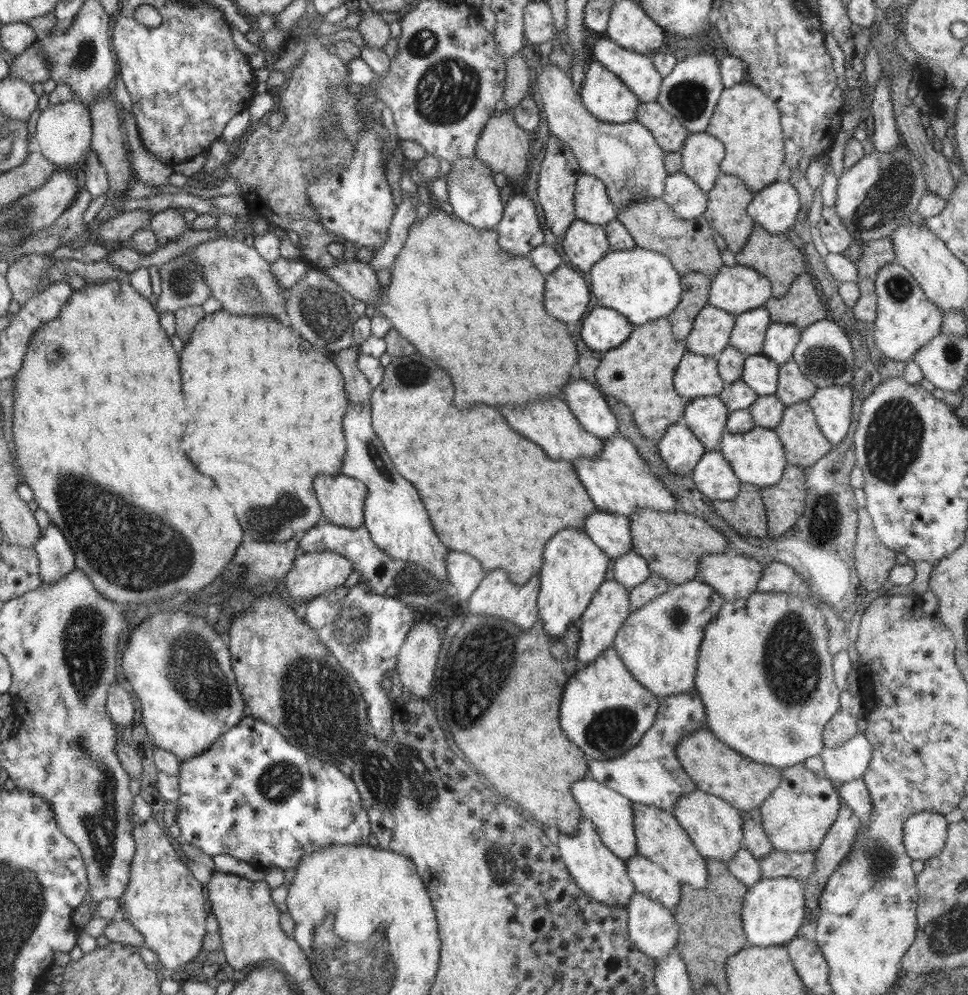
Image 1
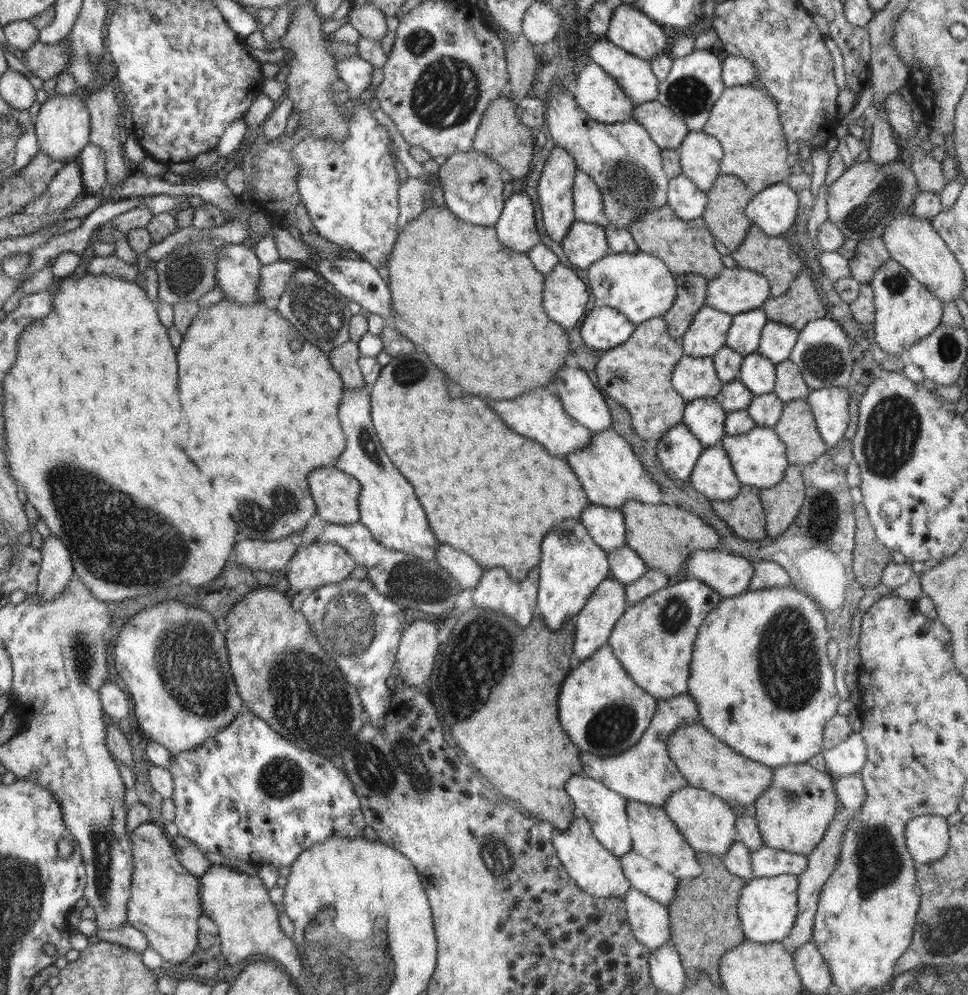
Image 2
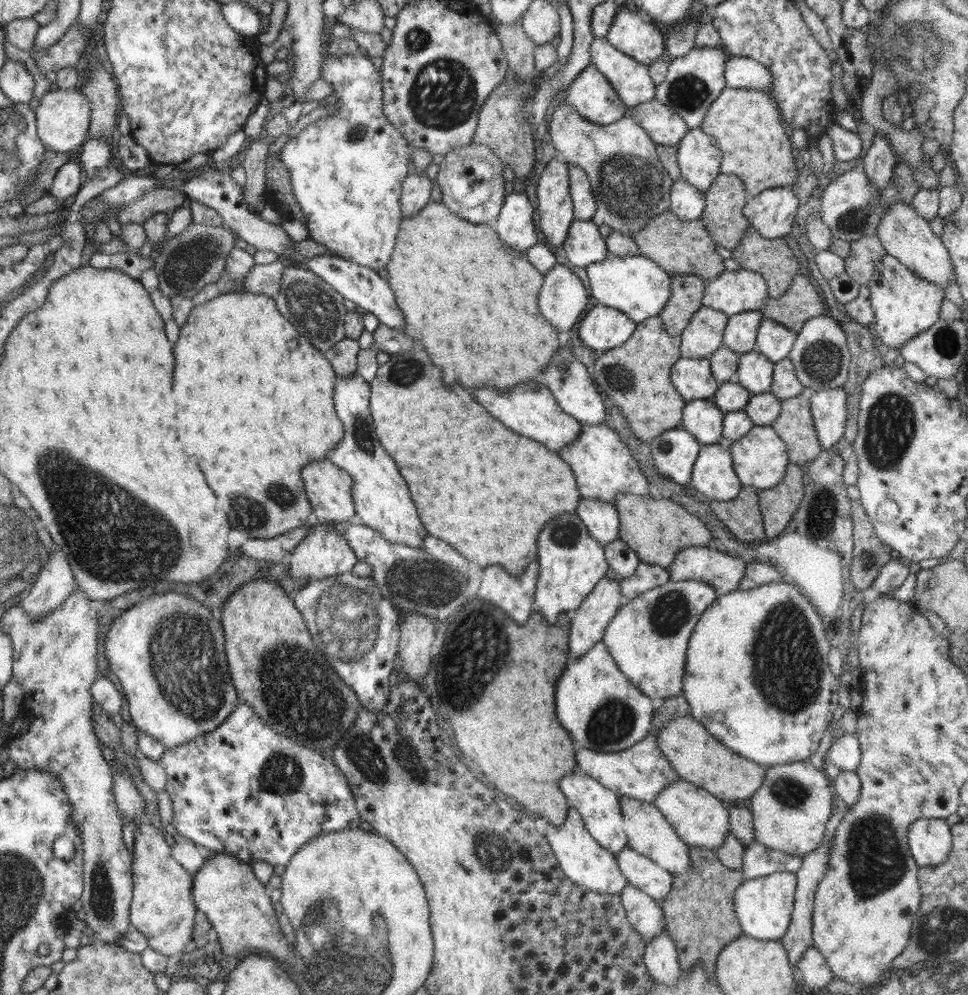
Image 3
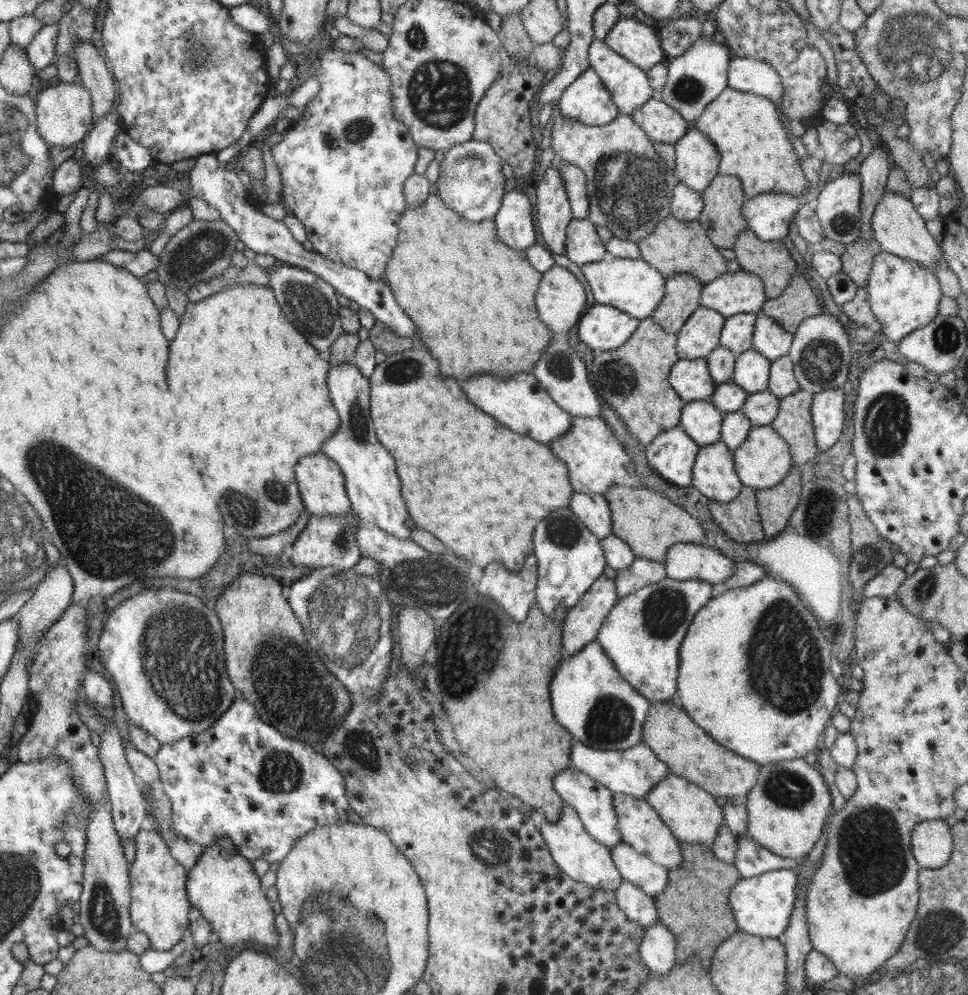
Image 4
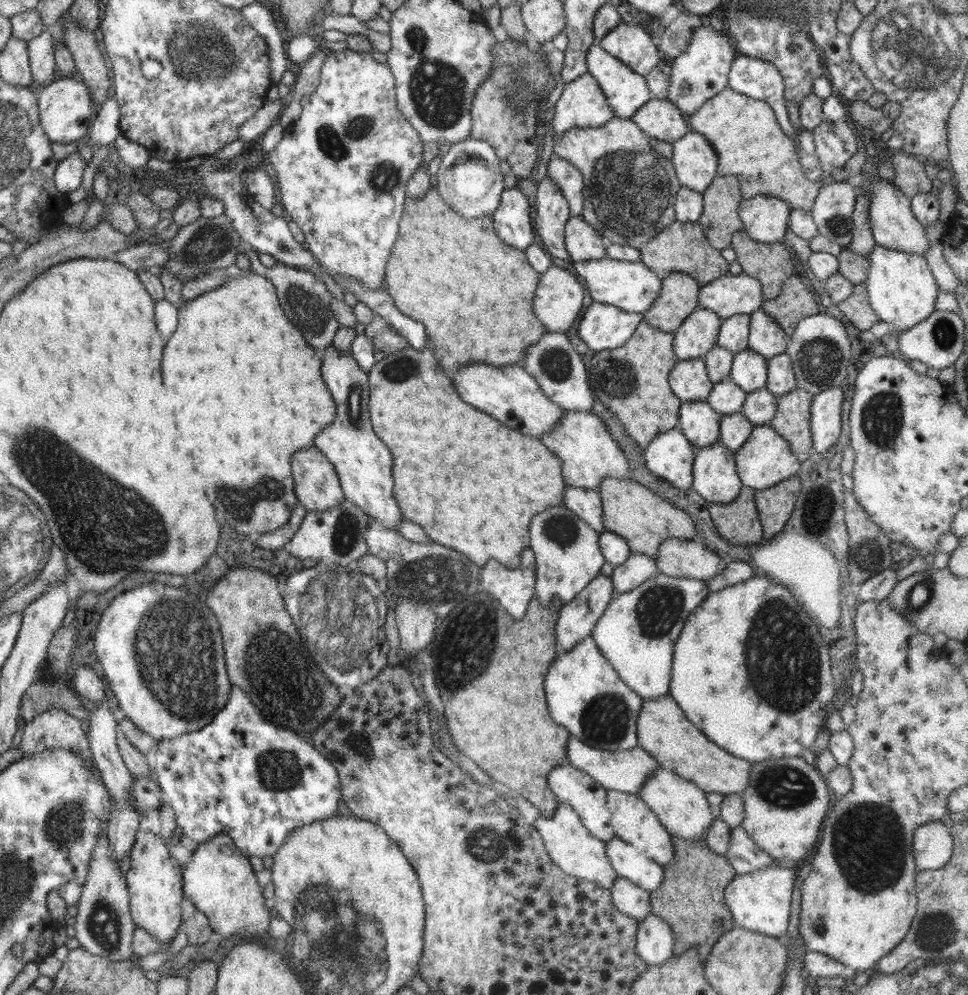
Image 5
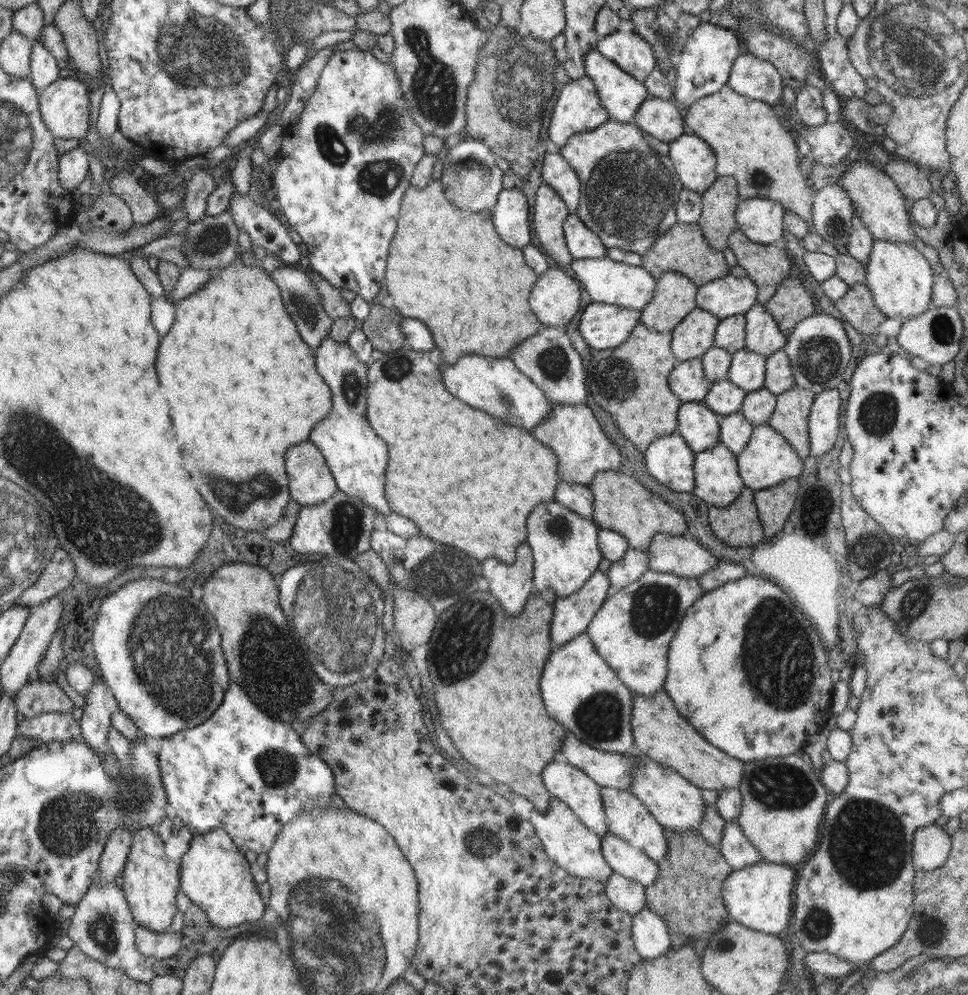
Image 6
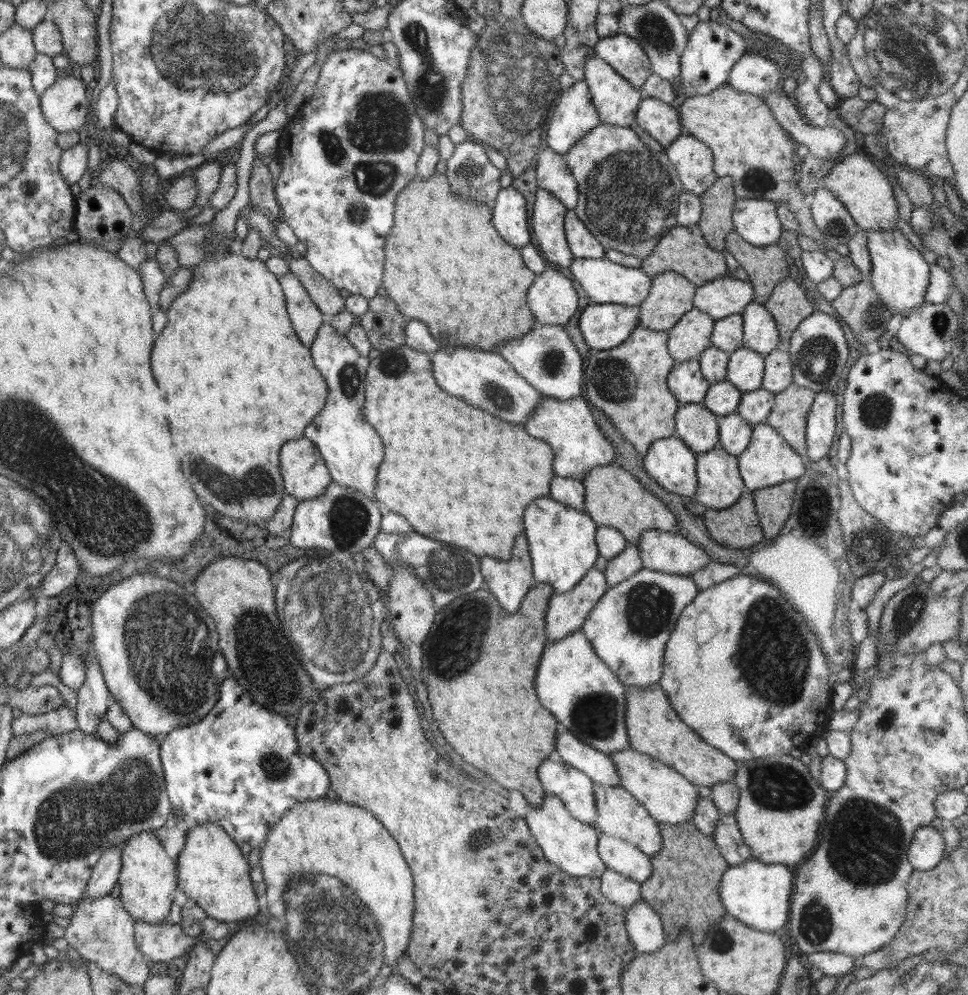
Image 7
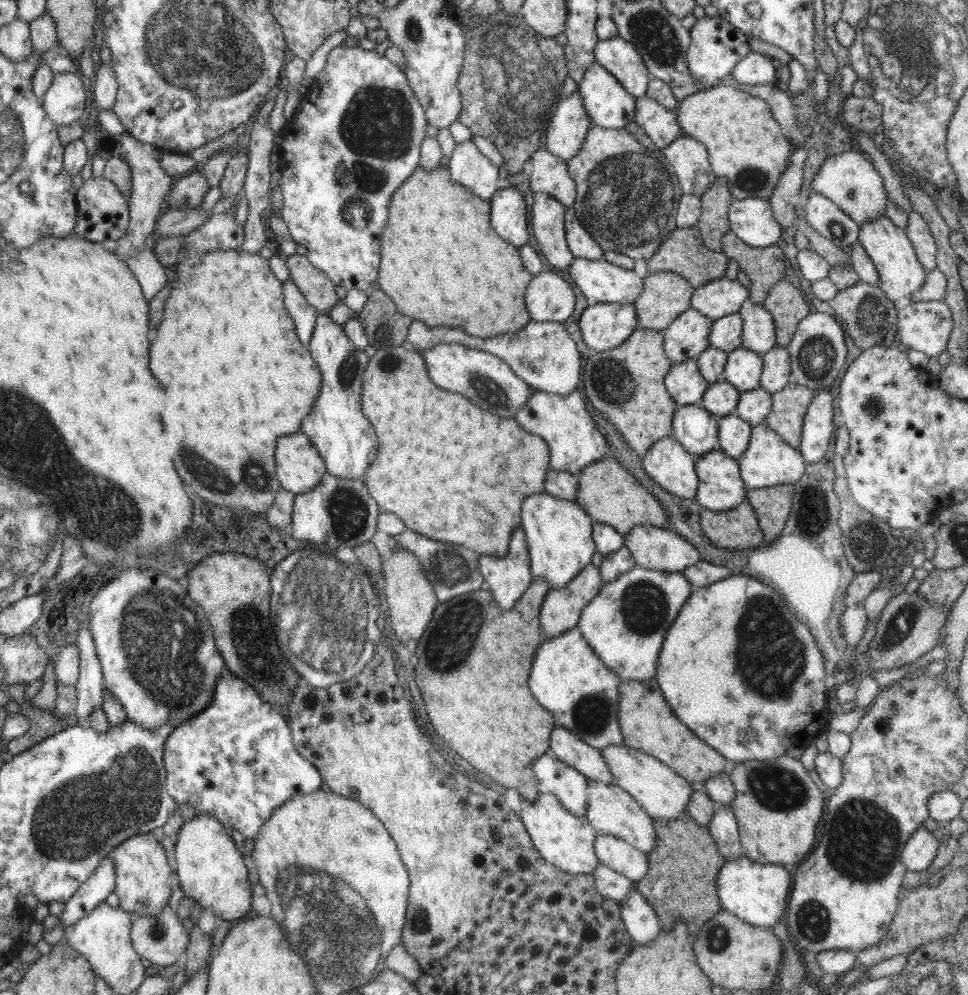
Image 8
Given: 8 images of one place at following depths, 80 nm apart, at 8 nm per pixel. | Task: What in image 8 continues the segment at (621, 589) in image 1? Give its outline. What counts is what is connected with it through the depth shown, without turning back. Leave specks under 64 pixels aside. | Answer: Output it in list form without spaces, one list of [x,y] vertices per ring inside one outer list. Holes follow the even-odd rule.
[[[586,565],[566,588],[550,588],[539,612],[539,621],[546,637],[560,636],[577,626],[581,611],[598,596],[603,585],[600,570]]]

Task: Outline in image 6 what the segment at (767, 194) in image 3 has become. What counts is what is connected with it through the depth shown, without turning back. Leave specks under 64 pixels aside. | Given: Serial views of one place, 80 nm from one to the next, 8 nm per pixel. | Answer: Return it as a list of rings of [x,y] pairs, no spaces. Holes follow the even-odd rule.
[[[740,198],[735,210],[738,229],[754,243],[782,244],[785,209],[782,204],[770,199]]]

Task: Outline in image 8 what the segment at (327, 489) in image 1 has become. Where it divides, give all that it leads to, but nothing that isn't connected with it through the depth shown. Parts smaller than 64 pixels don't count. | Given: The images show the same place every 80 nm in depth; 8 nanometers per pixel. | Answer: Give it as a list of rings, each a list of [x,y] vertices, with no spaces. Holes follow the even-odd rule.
[[[301,431],[278,437],[275,461],[281,488],[294,495],[312,490],[327,472],[316,447]]]

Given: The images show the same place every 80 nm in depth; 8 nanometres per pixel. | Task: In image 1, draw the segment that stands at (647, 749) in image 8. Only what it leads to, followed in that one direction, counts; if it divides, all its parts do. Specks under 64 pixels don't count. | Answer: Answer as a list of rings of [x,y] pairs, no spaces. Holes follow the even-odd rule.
[[[710,729],[685,734],[685,737],[677,742],[675,753],[698,790],[718,796],[745,815],[755,816],[760,805],[778,788],[781,781],[781,769],[742,756],[724,744]]]

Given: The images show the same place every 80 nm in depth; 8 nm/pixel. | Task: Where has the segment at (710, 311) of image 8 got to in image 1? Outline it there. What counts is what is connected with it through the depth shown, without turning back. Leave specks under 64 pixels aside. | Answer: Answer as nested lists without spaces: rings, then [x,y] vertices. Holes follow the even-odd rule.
[[[722,265],[711,279],[706,304],[738,315],[758,307],[772,297],[771,282],[747,266]]]

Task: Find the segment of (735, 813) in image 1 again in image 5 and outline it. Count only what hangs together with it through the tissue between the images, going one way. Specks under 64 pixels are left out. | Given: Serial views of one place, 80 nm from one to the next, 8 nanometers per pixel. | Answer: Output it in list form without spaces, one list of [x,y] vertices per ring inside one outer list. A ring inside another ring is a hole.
[[[658,767],[655,773],[647,778],[637,795],[654,811],[670,834],[683,839],[704,838],[705,832],[718,815],[716,809],[709,805],[705,791],[674,771],[662,767]]]

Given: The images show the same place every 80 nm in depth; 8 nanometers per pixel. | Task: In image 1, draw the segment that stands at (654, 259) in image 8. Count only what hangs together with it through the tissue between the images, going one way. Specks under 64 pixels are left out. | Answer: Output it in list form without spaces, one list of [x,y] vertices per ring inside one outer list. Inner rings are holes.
[[[645,198],[631,202],[629,206],[617,211],[616,219],[628,230],[638,247],[663,254],[670,259],[672,266],[680,275],[700,272],[713,279],[723,265],[721,252],[716,247],[713,230],[706,218],[702,216],[684,220],[666,204],[663,198]]]

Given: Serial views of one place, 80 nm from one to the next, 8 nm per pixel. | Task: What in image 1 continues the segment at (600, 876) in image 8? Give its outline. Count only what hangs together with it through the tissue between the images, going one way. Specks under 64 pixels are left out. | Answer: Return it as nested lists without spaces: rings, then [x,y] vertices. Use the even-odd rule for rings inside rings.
[[[638,891],[630,897],[626,907],[629,937],[639,951],[656,962],[676,951],[679,924],[671,909]]]

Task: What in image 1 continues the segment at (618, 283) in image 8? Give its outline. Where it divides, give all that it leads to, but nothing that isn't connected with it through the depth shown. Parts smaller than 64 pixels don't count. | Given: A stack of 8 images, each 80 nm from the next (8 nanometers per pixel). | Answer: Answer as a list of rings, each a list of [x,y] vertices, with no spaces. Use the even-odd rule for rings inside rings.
[[[638,246],[632,250],[609,250],[591,268],[590,288],[596,296],[596,307],[614,309],[635,326],[672,314],[682,296],[681,275],[670,259]]]

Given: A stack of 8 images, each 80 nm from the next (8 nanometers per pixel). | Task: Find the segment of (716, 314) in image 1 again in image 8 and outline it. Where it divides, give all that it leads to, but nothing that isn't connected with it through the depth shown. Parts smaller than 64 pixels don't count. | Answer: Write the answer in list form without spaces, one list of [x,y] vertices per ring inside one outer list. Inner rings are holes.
[[[690,307],[679,314],[665,329],[663,349],[674,363],[697,359],[698,355],[710,347],[709,336],[713,320]]]

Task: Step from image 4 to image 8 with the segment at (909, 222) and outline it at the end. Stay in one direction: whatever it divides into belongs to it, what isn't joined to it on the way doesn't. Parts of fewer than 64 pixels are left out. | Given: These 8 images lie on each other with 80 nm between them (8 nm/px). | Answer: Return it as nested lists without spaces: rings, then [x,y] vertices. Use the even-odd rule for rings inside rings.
[[[860,150],[841,154],[826,154],[827,159],[811,181],[813,192],[829,198],[840,210],[843,210],[858,226],[884,215],[886,201],[889,200],[884,190],[883,179],[875,170],[873,163]]]

